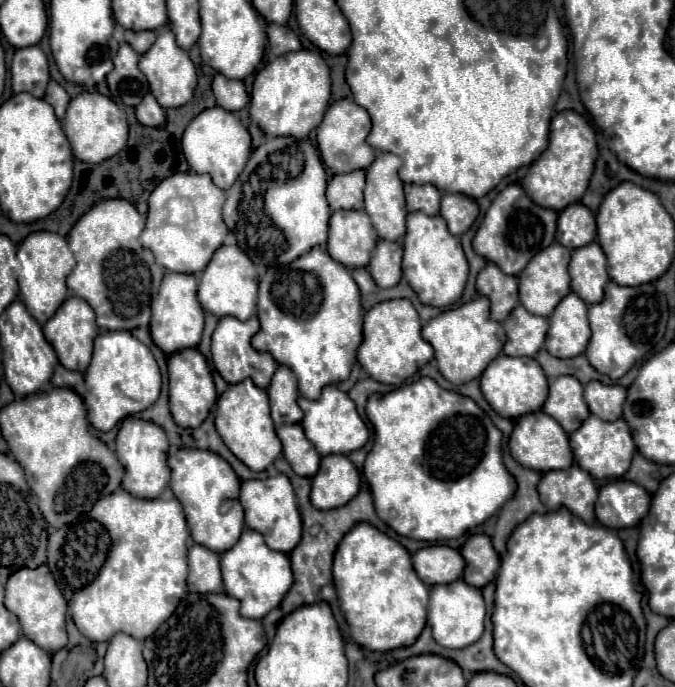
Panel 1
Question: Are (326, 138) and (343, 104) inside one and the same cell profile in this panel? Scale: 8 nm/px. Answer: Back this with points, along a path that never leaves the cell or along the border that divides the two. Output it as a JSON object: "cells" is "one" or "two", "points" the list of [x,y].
{"cells":"one","points":[[336,132]]}

